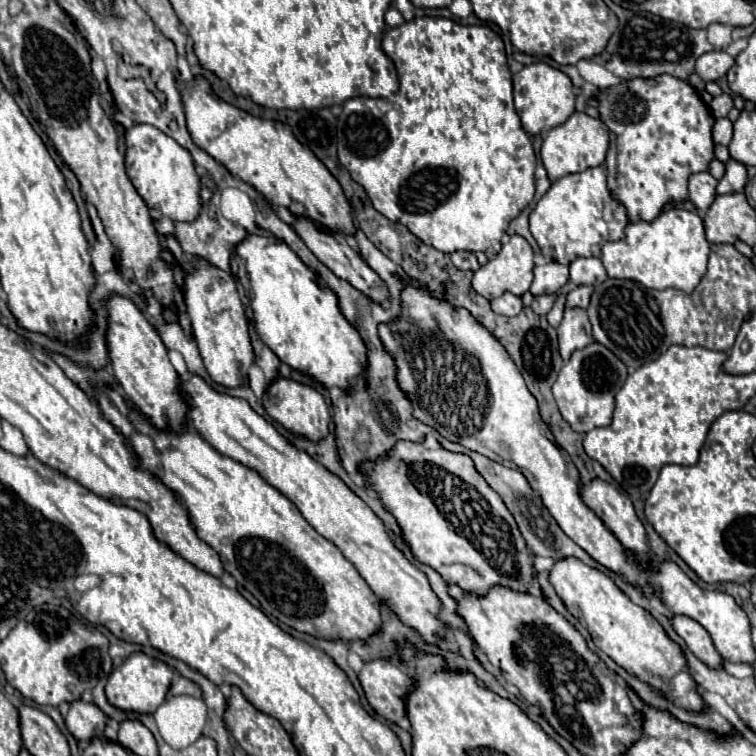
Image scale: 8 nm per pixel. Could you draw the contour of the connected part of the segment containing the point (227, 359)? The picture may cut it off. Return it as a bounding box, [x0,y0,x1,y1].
[185,258,255,388]

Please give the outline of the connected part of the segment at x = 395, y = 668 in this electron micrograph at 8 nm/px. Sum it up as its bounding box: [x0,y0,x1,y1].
[359,660,417,730]

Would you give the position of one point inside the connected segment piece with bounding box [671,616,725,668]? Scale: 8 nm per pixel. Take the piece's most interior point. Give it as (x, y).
(696, 637)

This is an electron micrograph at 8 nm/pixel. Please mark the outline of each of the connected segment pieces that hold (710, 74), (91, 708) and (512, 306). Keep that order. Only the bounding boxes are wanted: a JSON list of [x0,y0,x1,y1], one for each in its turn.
[[695,50,735,82],[65,700,107,742],[491,292,523,316]]

